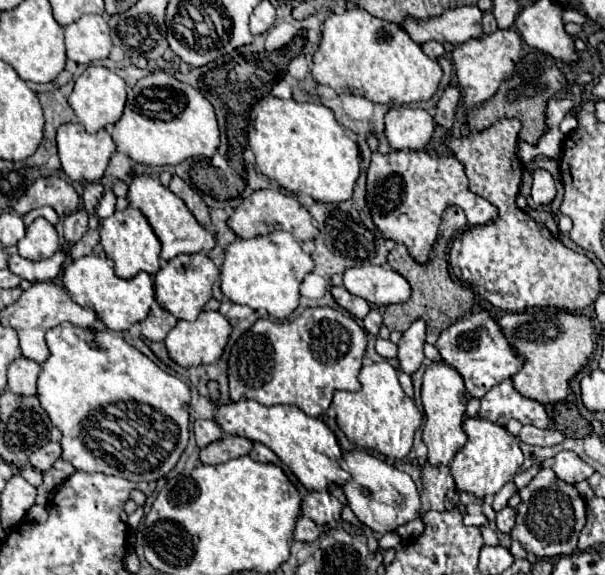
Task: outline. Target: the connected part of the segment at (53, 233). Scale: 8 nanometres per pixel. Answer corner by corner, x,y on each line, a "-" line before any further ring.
37,218
31,226
27,226
23,240
19,240
17,244
19,256
29,258
29,260
49,258
57,252
57,248
59,248
57,230
45,218

